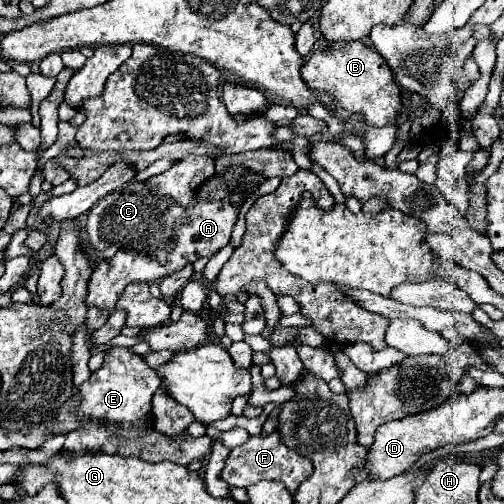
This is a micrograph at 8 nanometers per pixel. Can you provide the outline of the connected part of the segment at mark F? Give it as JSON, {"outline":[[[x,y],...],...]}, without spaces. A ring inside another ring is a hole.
{"outline":[[[274,431],[270,435],[256,435],[250,437],[244,445],[232,449],[232,453],[226,459],[226,465],[220,473],[220,477],[230,485],[230,487],[244,487],[248,489],[252,483],[258,483],[262,479],[270,479],[270,481],[282,481],[286,485],[286,489],[294,495],[294,491],[300,487],[300,483],[304,479],[308,479],[314,471],[314,465],[308,457],[300,455],[294,449],[288,449],[282,441],[280,441],[280,431]]]}

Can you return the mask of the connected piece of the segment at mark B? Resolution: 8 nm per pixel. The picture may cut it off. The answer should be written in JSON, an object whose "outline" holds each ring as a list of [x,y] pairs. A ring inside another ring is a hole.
{"outline":[[[360,41],[330,43],[326,51],[314,51],[302,67],[302,79],[312,91],[326,93],[336,103],[332,111],[340,121],[360,113],[366,125],[384,127],[388,123],[396,123],[398,109],[402,107],[400,87],[396,85],[388,63],[384,63],[380,55],[376,57],[376,51]]]}

